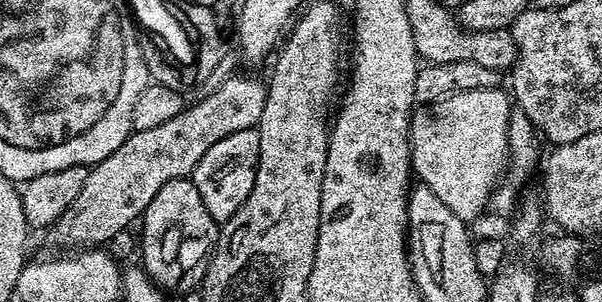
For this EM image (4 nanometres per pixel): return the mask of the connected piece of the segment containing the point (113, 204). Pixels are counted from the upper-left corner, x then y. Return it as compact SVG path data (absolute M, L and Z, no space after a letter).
M238 77L226 78L224 84L220 84L220 88L205 93L205 97L195 106L187 105L165 124L159 124L157 128L134 130L130 137L124 140L124 144L120 144L120 148L112 152L112 156L89 167L88 180L84 180L84 188L80 191L80 196L76 196L76 200L72 200L68 209L54 221L53 226L49 227L48 234L51 240L58 246L70 246L66 248L105 247L116 232L131 229L143 217L152 198L156 196L156 192L160 192L164 184L177 178L190 178L196 164L200 164L204 152L208 152L208 148L212 148L216 140L224 140L224 136L232 132L255 129L260 120L260 112L264 112L267 83L263 79L261 82L258 78Z

